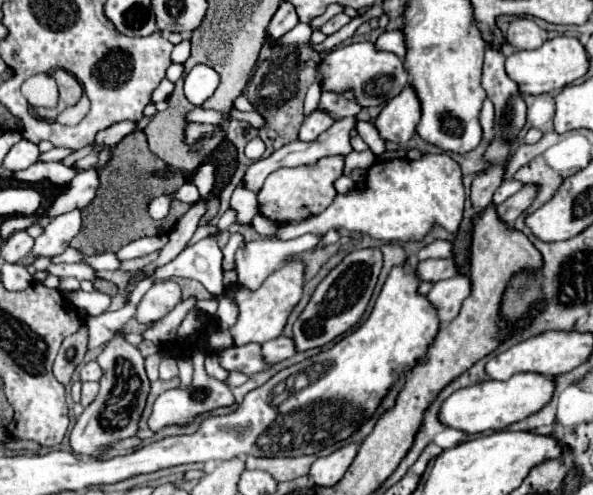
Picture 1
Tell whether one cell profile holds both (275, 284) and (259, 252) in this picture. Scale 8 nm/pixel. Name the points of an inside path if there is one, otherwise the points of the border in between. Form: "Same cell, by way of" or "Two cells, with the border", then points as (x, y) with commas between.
Two cells, with the border (237, 284), (250, 291), (255, 291), (262, 286), (262, 283), (274, 271), (280, 269), (286, 262)

